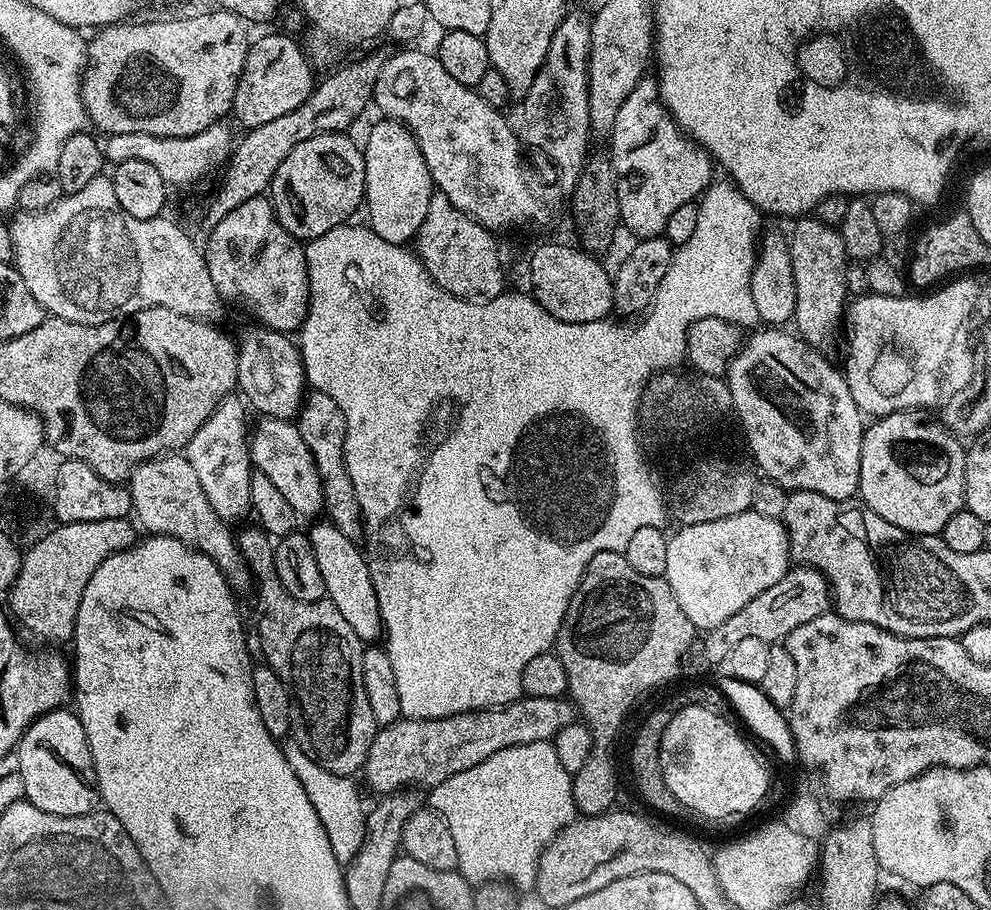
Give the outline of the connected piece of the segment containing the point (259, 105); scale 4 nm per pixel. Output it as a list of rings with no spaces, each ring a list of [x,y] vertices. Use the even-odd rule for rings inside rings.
[[[264,36],[261,40],[253,39],[248,46],[246,62],[242,66],[242,74],[238,78],[238,90],[234,94],[232,112],[244,123],[245,129],[262,126],[262,122],[271,122],[273,118],[282,118],[282,114],[290,114],[297,106],[302,106],[314,87],[312,80],[313,61],[307,51],[296,40],[288,36]]]

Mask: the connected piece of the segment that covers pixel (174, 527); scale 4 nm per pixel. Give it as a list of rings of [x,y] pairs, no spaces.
[[[161,454],[144,460],[128,477],[126,487],[128,493],[132,495],[132,512],[135,519],[141,525],[144,523],[148,527],[149,533],[174,536],[183,540],[185,544],[199,549],[216,563],[218,570],[222,570],[222,574],[229,586],[232,587],[233,593],[241,594],[240,592],[246,591],[247,588],[249,591],[253,587],[252,572],[243,556],[240,555],[237,537],[234,532],[228,529],[231,527],[216,513],[214,506],[210,506],[210,498],[206,498],[206,490],[202,490],[202,482],[198,482],[198,474],[194,471],[194,466],[190,466],[190,462],[184,455]]]

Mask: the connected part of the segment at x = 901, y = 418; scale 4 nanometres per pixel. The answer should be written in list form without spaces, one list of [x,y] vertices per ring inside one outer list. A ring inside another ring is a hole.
[[[924,410],[895,412],[873,419],[864,429],[862,438],[862,466],[860,467],[859,499],[878,518],[886,518],[894,526],[914,536],[934,536],[940,533],[958,514],[964,503],[966,482],[966,448],[952,432],[947,432],[938,421]]]

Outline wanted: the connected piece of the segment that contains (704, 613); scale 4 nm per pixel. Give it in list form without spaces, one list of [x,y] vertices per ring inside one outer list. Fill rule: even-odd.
[[[749,510],[742,514],[730,514],[730,518],[718,518],[710,522],[698,522],[697,524],[684,524],[675,533],[669,535],[668,545],[666,546],[666,570],[664,571],[664,579],[667,580],[670,590],[674,590],[674,598],[678,598],[678,606],[682,606],[682,610],[686,610],[686,618],[690,618],[690,622],[697,630],[707,630],[709,628],[717,628],[722,622],[726,622],[726,618],[730,618],[730,614],[738,614],[738,610],[742,610],[742,606],[746,606],[746,602],[758,598],[758,594],[762,594],[762,590],[770,590],[770,586],[774,586],[788,572],[790,567],[790,553],[788,551],[788,531],[784,529],[783,519],[767,516],[764,512],[756,512],[757,510]]]

